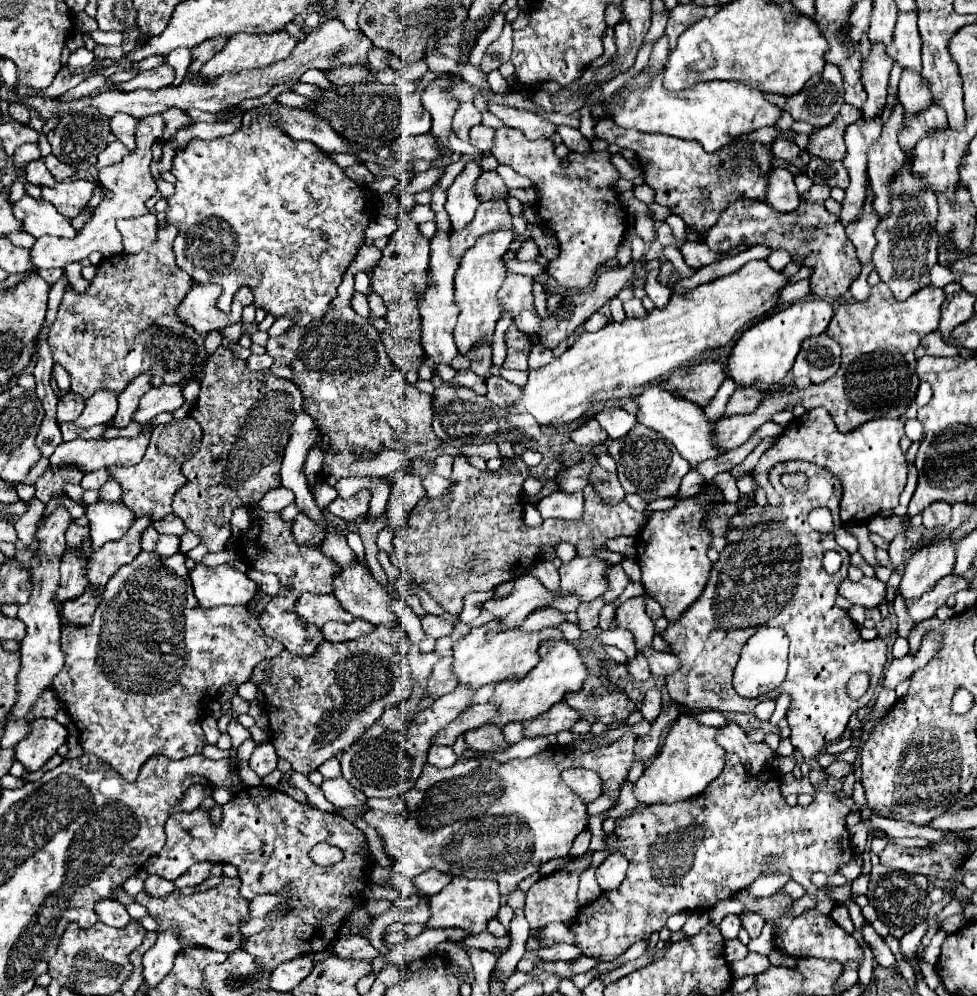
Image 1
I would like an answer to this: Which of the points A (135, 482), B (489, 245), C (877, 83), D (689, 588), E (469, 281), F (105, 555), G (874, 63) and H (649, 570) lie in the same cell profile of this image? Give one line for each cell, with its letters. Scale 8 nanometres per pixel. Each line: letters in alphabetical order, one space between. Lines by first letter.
A
B E
C G
D H
F

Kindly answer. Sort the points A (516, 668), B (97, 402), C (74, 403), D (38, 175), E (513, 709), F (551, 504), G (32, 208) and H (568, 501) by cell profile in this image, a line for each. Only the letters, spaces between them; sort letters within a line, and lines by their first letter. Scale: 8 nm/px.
A
B
C
D
E
F H
G

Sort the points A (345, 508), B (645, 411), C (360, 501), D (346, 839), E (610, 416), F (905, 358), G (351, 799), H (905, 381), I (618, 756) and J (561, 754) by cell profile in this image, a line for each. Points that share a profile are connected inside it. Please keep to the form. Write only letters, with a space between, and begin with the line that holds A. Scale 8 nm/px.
A C
B
D
E
F H
G
I J

